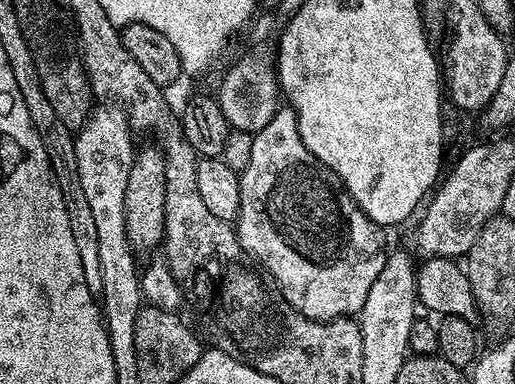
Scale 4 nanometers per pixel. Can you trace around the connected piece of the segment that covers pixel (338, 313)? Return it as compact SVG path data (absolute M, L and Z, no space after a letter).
M280 109L254 135L252 161L240 173L240 201L236 234L241 250L270 270L278 282L277 290L290 306L306 319L319 321L354 317L361 312L368 291L386 264L388 246L383 228L361 211L342 180L311 153L298 132L298 116L293 110Z

